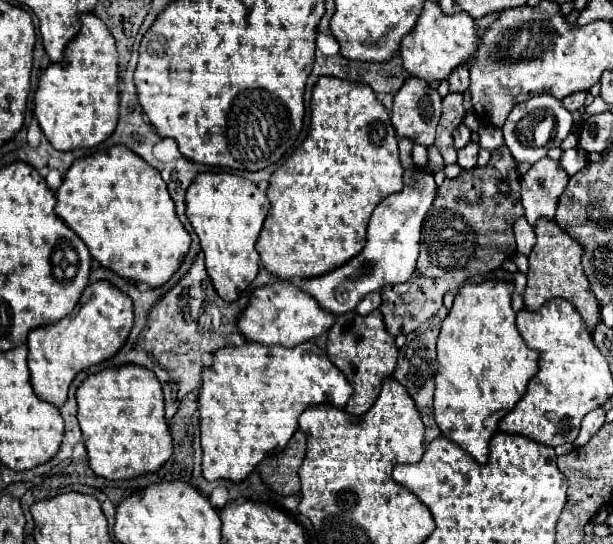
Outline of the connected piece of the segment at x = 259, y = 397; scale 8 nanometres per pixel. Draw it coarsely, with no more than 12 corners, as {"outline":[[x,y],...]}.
{"outline":[[313,342],[203,368],[203,476],[241,482],[353,388]]}

